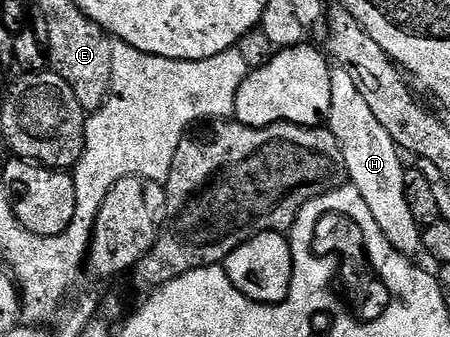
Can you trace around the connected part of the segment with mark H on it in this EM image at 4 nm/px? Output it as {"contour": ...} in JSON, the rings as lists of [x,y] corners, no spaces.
{"contour":[[[339,66],[332,68],[330,114],[326,124],[332,129],[334,138],[338,138],[351,187],[356,188],[362,198],[366,198],[366,206],[370,206],[374,222],[378,222],[378,228],[382,230],[382,234],[386,234],[392,248],[409,258],[421,255],[422,225],[414,222],[414,214],[410,214],[410,205],[406,202],[406,164],[400,161],[401,149],[396,147],[390,134],[382,130],[378,118],[374,118],[366,98],[362,98],[358,86],[354,86],[354,78],[350,78],[348,71]]]}

